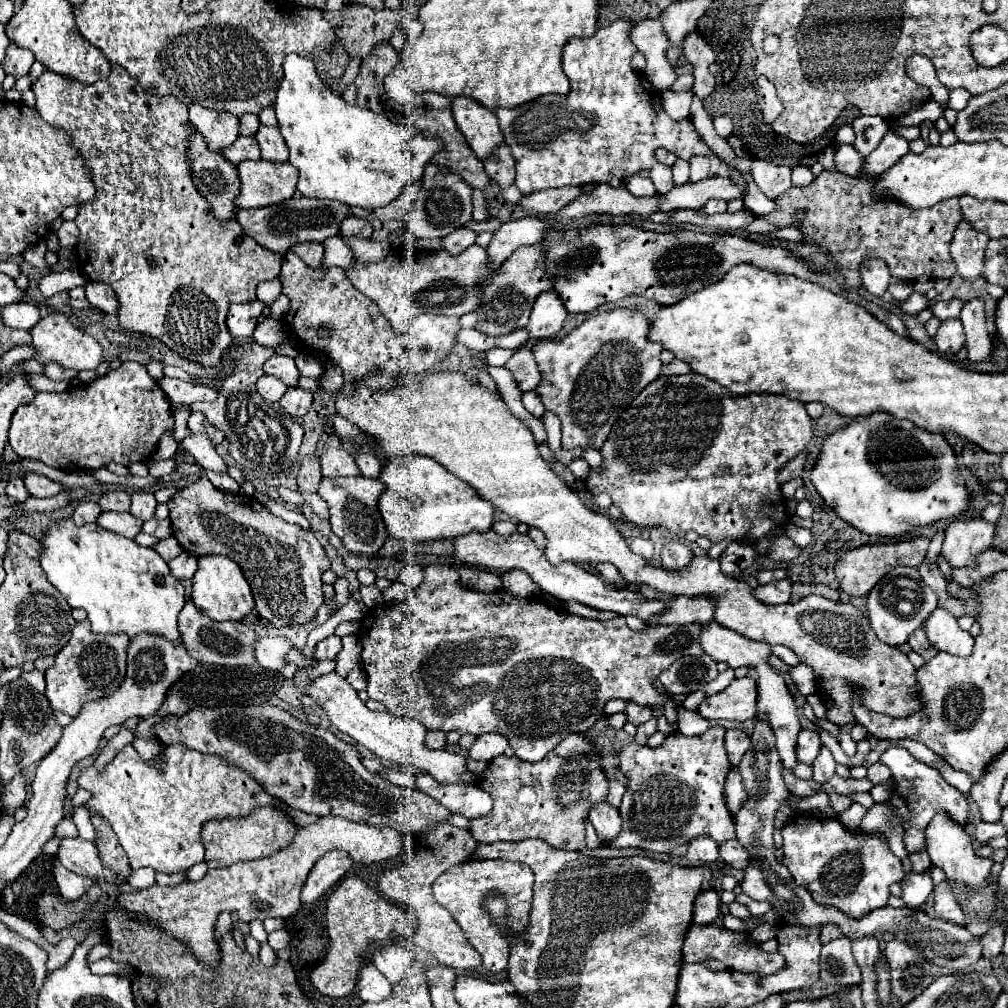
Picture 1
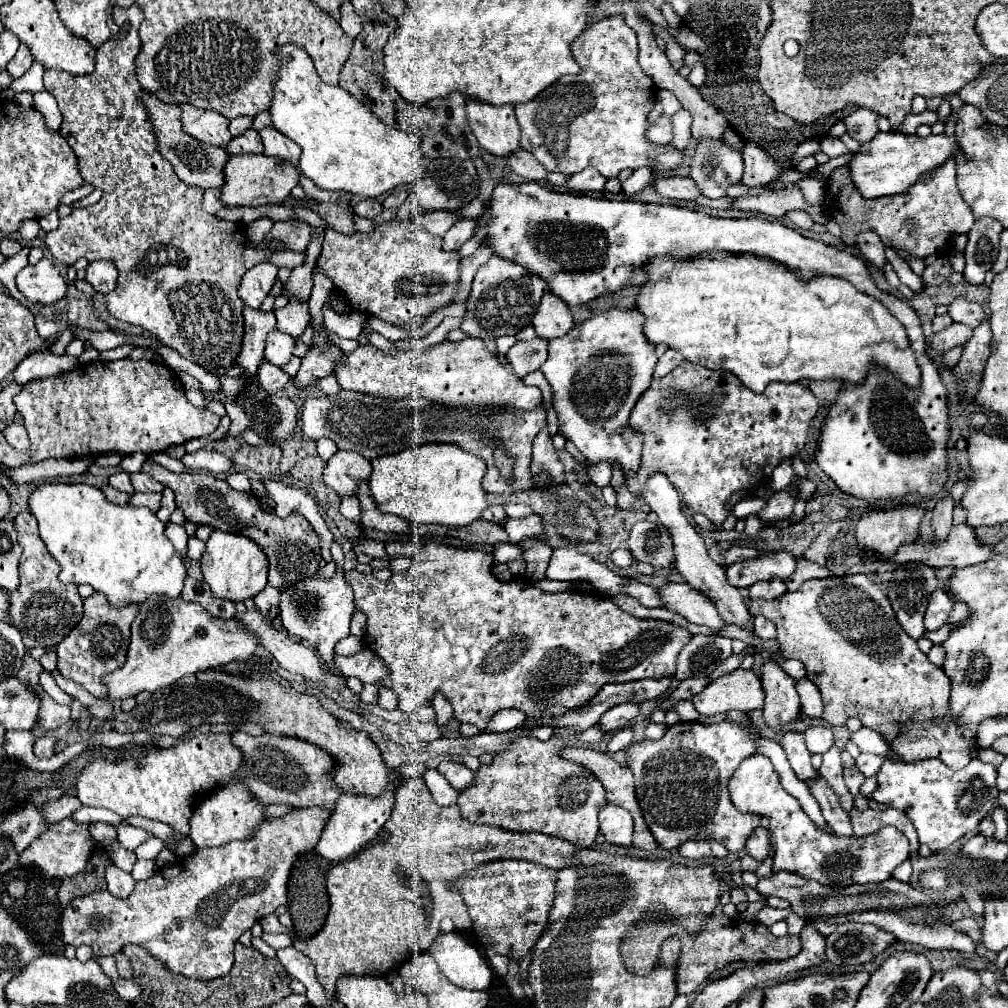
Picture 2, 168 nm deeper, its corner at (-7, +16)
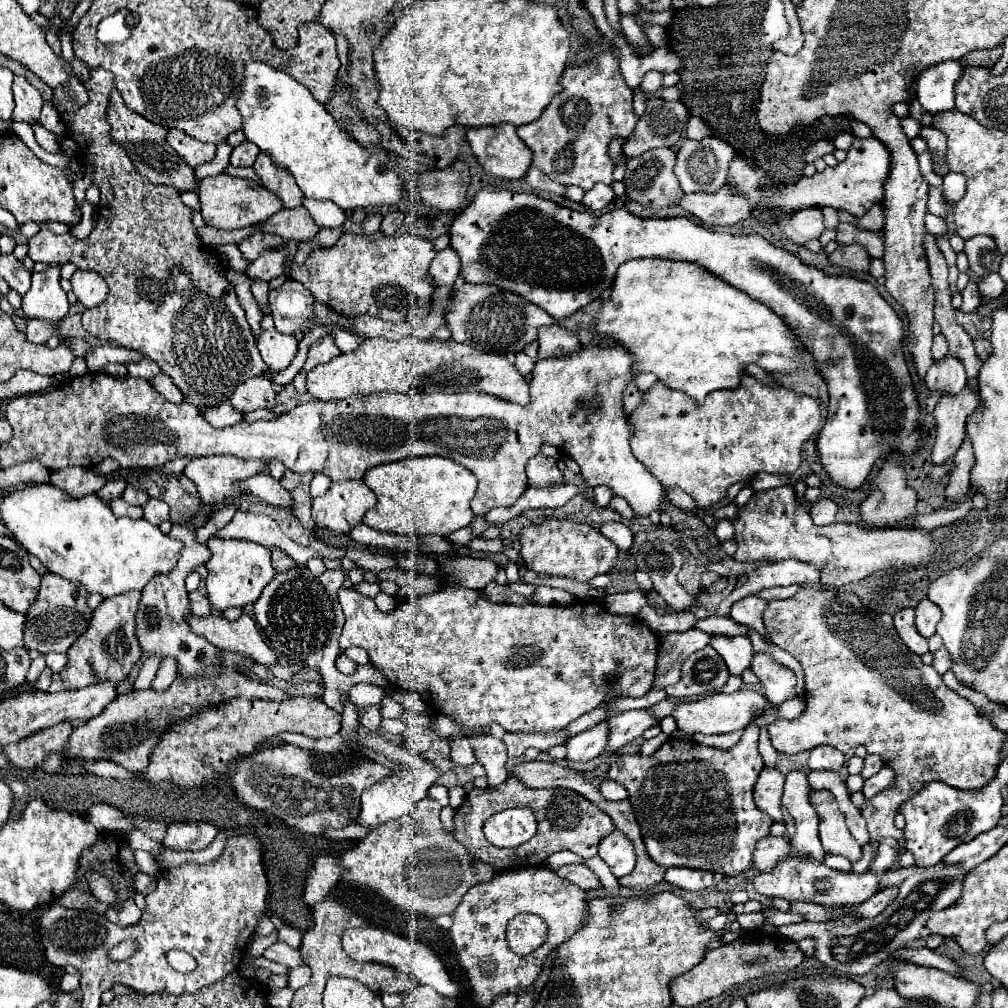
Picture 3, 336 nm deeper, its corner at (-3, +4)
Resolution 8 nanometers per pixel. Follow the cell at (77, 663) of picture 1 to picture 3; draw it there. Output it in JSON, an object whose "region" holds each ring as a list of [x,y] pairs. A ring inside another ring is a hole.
{"region":[[[136,590],[118,594],[118,596],[106,598],[100,604],[100,608],[94,610],[92,624],[88,626],[84,636],[80,636],[80,640],[76,640],[76,644],[68,650],[70,662],[60,672],[66,690],[84,688],[98,682],[118,684],[138,664],[138,660],[142,658],[142,648],[136,636],[136,612],[138,612],[140,596],[142,592],[136,592]]]}

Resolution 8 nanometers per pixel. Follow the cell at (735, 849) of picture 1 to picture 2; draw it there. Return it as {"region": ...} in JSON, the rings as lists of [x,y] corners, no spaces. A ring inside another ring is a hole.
{"region":[[[758,826],[746,840],[746,852],[754,858],[754,860],[764,860],[768,856],[768,838],[770,832],[762,826]]]}

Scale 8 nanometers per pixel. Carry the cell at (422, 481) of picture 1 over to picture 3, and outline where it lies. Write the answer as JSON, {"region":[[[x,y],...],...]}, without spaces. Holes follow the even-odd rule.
{"region":[[[414,456],[386,462],[368,470],[362,482],[376,494],[376,506],[364,514],[362,522],[380,532],[448,536],[450,532],[466,528],[474,518],[470,500],[476,492],[476,476],[444,456]]]}

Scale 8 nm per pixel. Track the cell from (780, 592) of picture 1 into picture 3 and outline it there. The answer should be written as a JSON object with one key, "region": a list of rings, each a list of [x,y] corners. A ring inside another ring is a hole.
{"region":[[[746,596],[746,598],[742,598],[742,600],[738,600],[738,602],[732,604],[730,618],[734,622],[738,622],[738,624],[746,624],[746,626],[754,628],[756,632],[760,632],[762,639],[767,644],[770,644],[768,635],[764,626],[762,626],[762,612],[764,612],[766,604],[768,602],[762,600],[762,598],[758,598],[758,596]]]}

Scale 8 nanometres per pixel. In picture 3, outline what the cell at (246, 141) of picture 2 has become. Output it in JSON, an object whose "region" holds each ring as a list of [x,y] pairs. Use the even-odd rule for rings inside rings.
{"region":[[[242,142],[242,144],[238,144],[236,148],[232,148],[230,164],[232,164],[232,166],[252,166],[258,154],[260,154],[260,150],[256,148],[256,144],[252,144],[252,142]]]}

